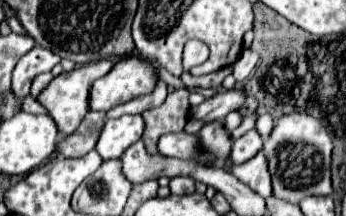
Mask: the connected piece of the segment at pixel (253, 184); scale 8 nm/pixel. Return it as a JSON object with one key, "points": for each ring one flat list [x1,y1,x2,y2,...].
{"points":[[258,152,248,162,234,166,232,174,240,182,244,182,252,190,256,190,260,196,264,196,264,198,272,196,272,180,270,180,270,174,268,174,268,160,264,158,264,152]]}

